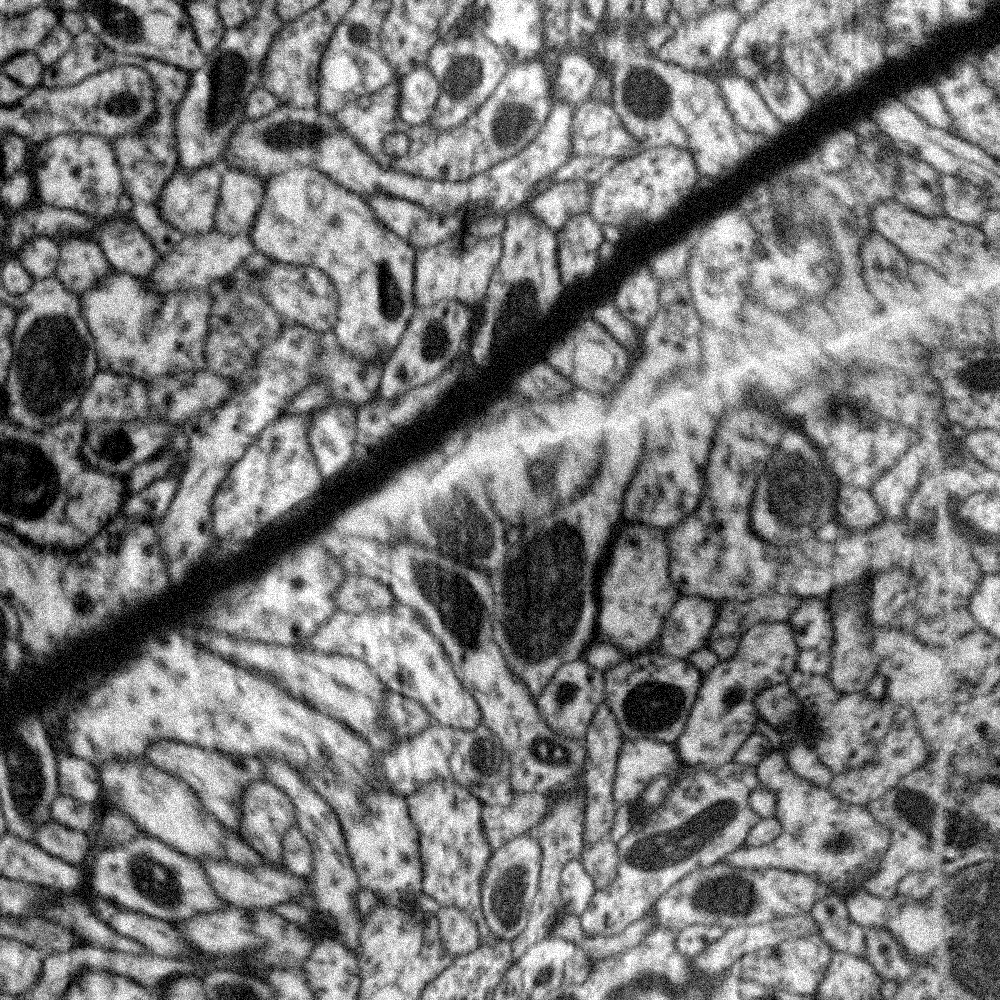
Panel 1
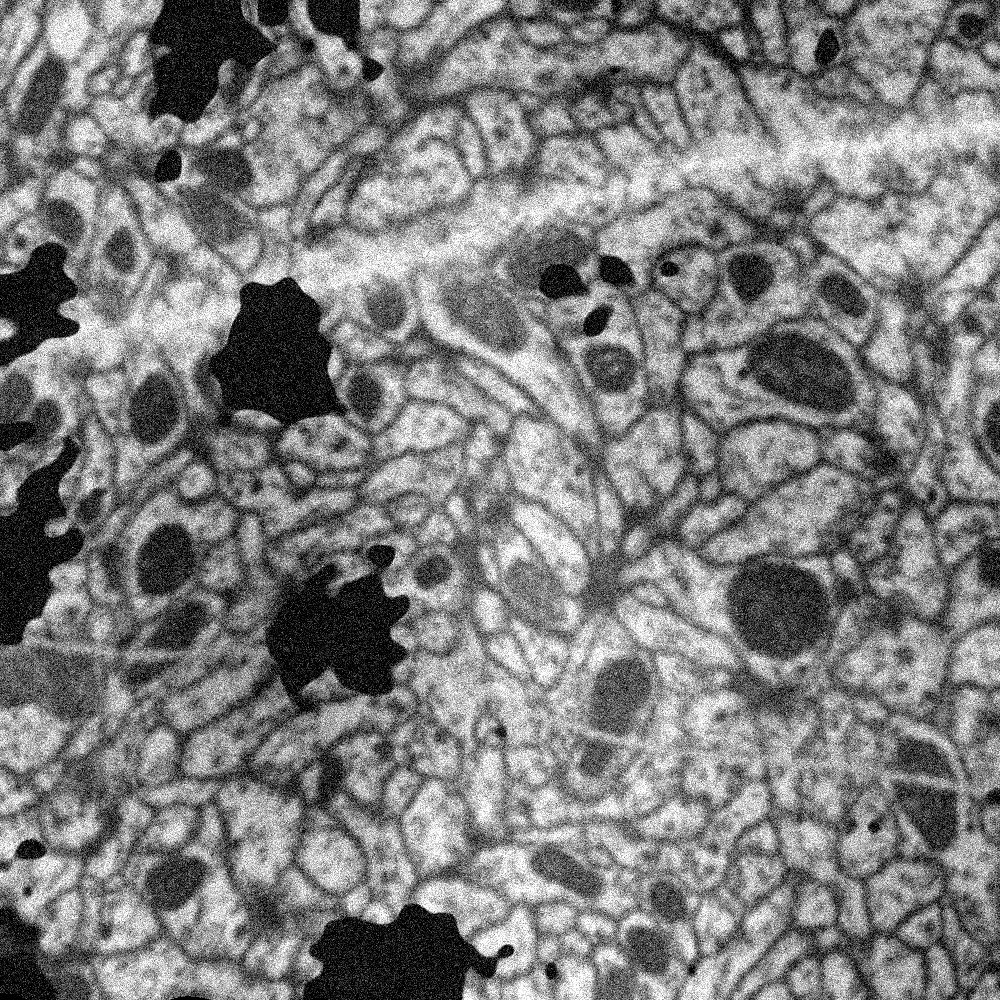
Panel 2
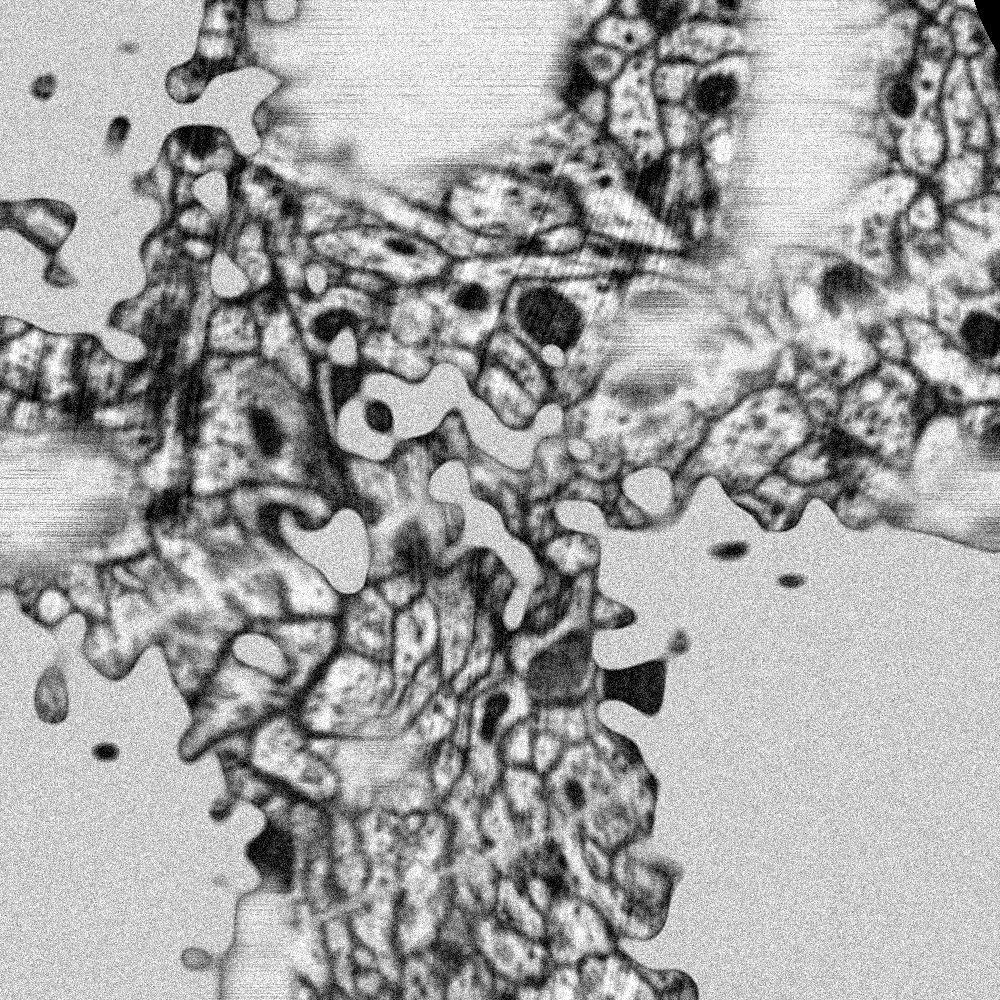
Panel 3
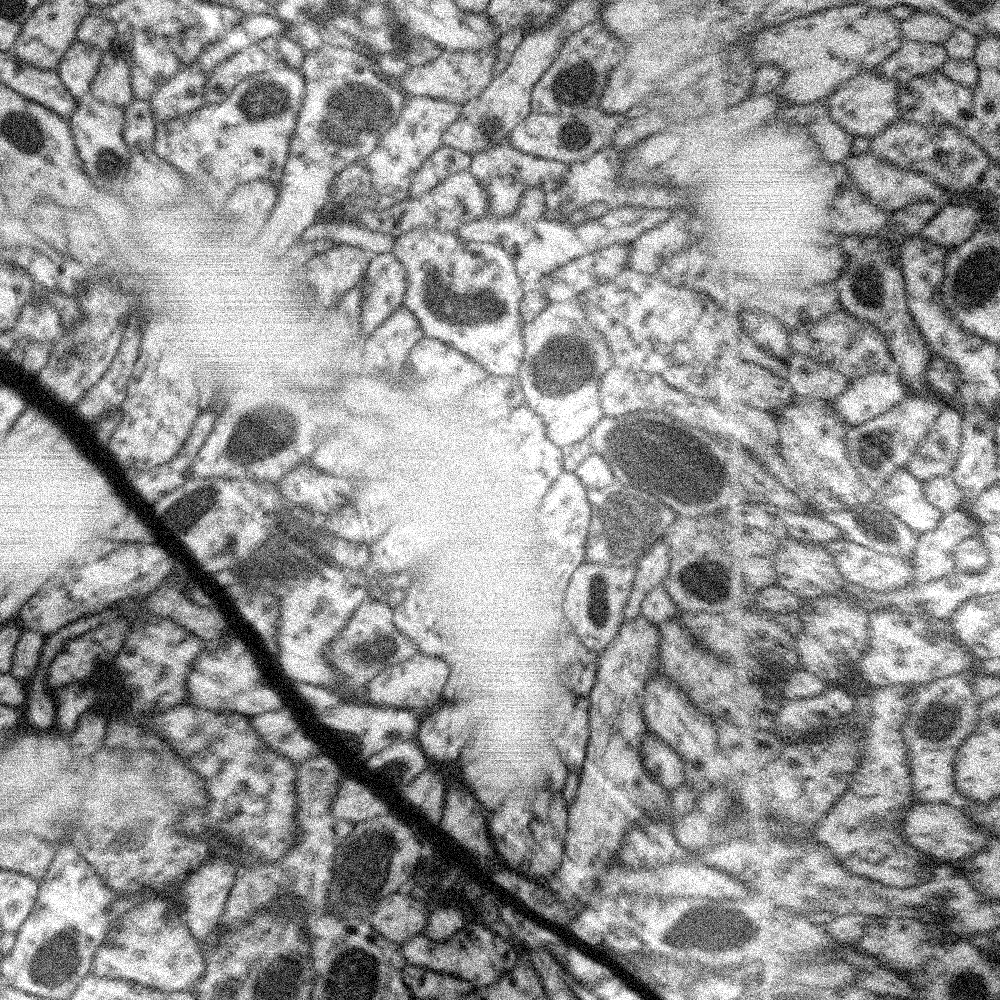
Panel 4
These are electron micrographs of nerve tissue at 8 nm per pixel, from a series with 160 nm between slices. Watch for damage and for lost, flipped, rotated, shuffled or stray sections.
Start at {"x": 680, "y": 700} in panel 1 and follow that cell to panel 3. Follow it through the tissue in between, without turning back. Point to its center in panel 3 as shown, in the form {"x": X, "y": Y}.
{"x": 369, "y": 606}

